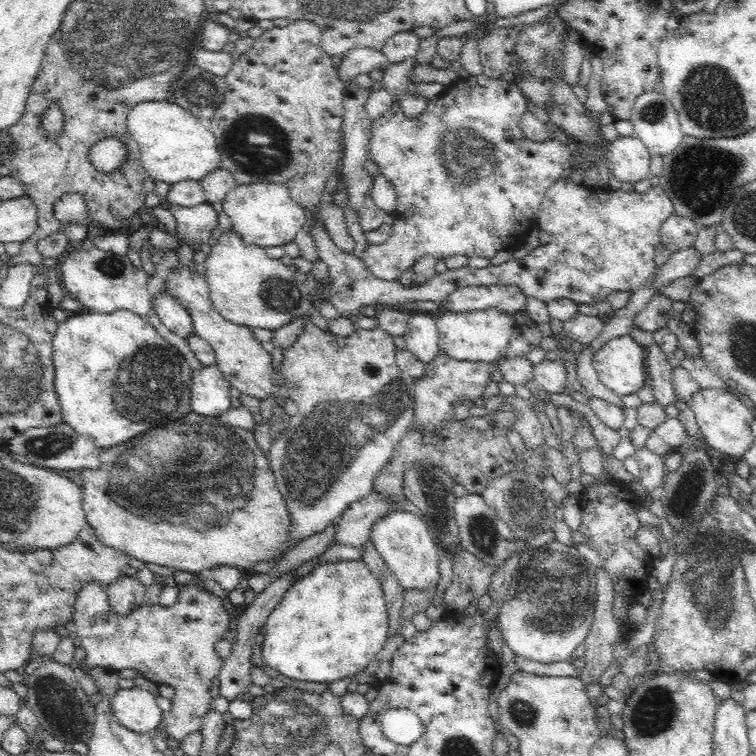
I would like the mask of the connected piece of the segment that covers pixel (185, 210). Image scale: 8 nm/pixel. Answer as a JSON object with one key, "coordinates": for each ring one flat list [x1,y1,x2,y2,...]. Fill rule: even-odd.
{"coordinates":[[202,204,191,207,176,206,172,208,172,214,178,220,178,234,184,240,194,242,208,242,210,236,217,234,217,213,208,206]]}

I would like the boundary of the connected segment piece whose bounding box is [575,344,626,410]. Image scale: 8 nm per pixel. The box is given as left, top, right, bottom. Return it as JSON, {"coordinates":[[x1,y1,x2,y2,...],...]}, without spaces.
{"coordinates":[[590,344,583,345,582,350,578,352,575,360,578,382,587,391,587,396,593,396,594,398,616,404,625,410,626,407,620,401,620,396,609,388,606,388,598,379,596,370,592,364,594,353,594,349,592,349,592,345]]}

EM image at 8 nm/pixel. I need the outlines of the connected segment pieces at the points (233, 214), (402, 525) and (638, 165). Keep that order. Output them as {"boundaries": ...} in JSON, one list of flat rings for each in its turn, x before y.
{"boundaries":[[[275,182,237,183,228,191,222,203,222,210,231,222,231,230,239,232,244,244,266,249,293,242,306,222,304,210,296,204,287,186]],[[392,510,373,524,369,532,369,540,378,549,387,567,394,573,396,580,404,590,432,590,440,582,438,569,438,548,431,537,426,524,416,515]],[[619,135,608,149,614,176,618,180,635,183,637,180,650,177,651,154,636,135]]]}

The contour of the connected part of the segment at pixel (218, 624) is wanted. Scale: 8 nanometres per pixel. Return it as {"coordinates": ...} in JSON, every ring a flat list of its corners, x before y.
{"coordinates":[[201,579,178,584,177,588,177,599,172,606,144,604,128,616,118,616,107,603,107,589,101,588,97,582,84,584,76,598,73,616,76,632,73,638,81,649,81,655,86,658,88,667,109,666,117,671,134,668,140,676,158,685,172,686,175,690,175,695,171,699,172,709,164,714,162,721,164,728,157,732,180,744,186,736,201,730,203,718,210,710,210,703,213,700,209,695,210,684,217,677,222,664,222,659,214,652,214,643,223,638,224,632,229,628,228,621,231,616,224,607,224,600,208,591]]}

